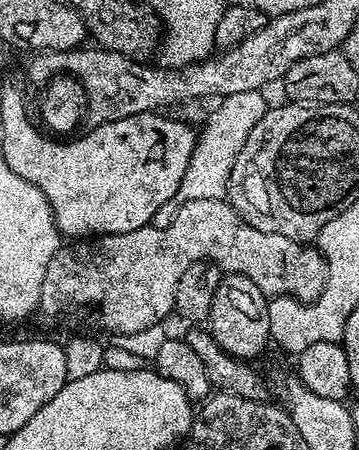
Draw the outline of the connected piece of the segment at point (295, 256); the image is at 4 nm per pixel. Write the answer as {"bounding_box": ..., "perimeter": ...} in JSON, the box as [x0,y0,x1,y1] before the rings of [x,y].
{"bounding_box":[36,199,328,334],"perimeter":[[[192,199],[179,204],[176,211],[176,219],[172,219],[172,223],[163,229],[156,228],[153,223],[145,225],[143,229],[136,231],[128,231],[120,235],[103,235],[93,239],[78,239],[73,243],[63,244],[56,251],[56,255],[52,255],[52,263],[48,263],[48,271],[44,271],[44,279],[42,280],[42,296],[37,298],[36,305],[46,317],[58,317],[65,309],[78,309],[81,305],[95,305],[98,308],[98,317],[102,320],[102,325],[106,329],[111,329],[111,334],[130,333],[142,331],[146,327],[152,327],[160,321],[158,313],[170,313],[174,307],[174,296],[176,295],[176,283],[180,283],[180,275],[184,275],[184,271],[188,271],[188,267],[197,261],[210,261],[214,265],[222,268],[223,274],[239,273],[240,275],[248,275],[248,279],[252,279],[252,283],[256,283],[256,287],[262,292],[266,298],[272,297],[294,297],[303,303],[312,303],[324,291],[326,280],[328,279],[328,263],[326,257],[322,254],[322,250],[310,243],[301,241],[293,241],[292,239],[284,239],[284,235],[272,235],[268,231],[260,231],[256,227],[252,227],[234,210],[234,206],[226,199]]]}

